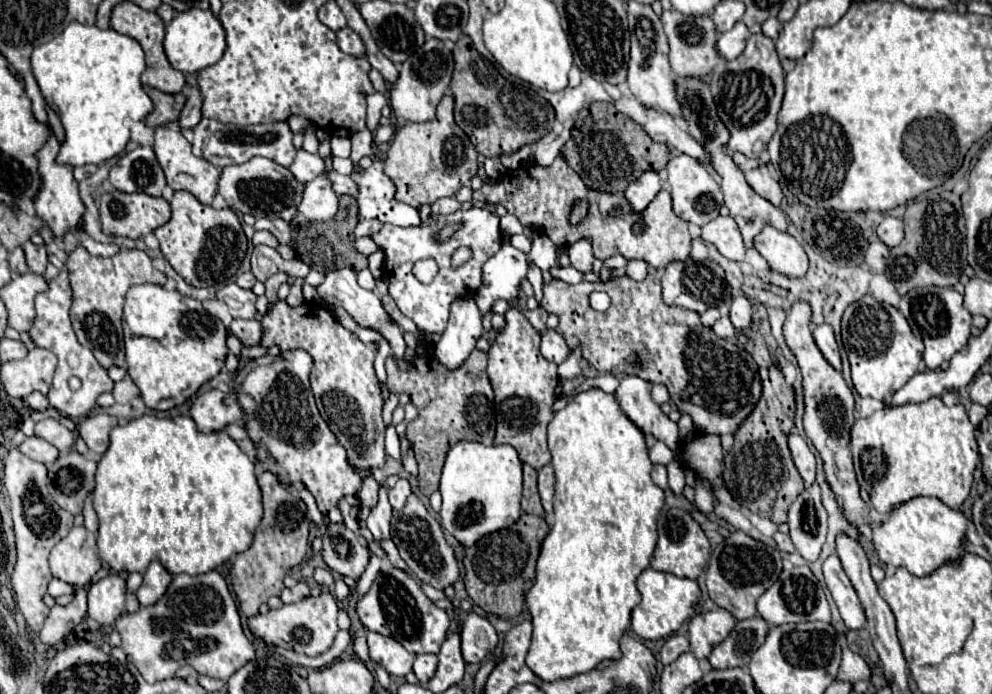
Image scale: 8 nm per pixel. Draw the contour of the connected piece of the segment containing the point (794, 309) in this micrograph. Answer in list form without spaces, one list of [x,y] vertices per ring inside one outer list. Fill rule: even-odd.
[[[797,300],[791,304],[791,308],[787,310],[785,324],[783,324],[783,334],[785,334],[785,340],[791,348],[791,352],[795,354],[795,358],[799,362],[801,372],[803,372],[803,390],[805,390],[803,424],[805,424],[805,432],[821,454],[825,480],[837,500],[837,506],[855,528],[859,528],[863,524],[871,524],[873,520],[869,516],[869,504],[865,504],[859,496],[859,484],[857,484],[857,476],[855,476],[853,460],[851,460],[851,452],[849,452],[849,432],[851,432],[851,426],[855,424],[853,394],[851,394],[847,382],[843,380],[841,372],[837,372],[823,358],[823,354],[819,352],[819,348],[813,340],[809,302]]]

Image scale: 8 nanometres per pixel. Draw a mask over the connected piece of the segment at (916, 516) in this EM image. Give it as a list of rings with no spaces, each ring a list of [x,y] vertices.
[[[913,498],[897,506],[885,524],[873,526],[871,540],[883,564],[903,566],[913,576],[929,576],[947,562],[959,562],[965,552],[967,526],[969,518],[961,510],[953,510],[937,498]]]

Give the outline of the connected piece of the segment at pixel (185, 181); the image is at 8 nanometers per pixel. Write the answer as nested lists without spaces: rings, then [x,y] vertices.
[[[159,126],[155,128],[155,154],[157,154],[157,160],[165,172],[165,178],[167,178],[167,186],[171,190],[185,190],[185,192],[191,192],[199,202],[211,206],[215,194],[217,194],[217,182],[219,182],[219,176],[221,176],[221,168],[209,164],[205,158],[197,158],[193,156],[191,152],[191,144],[187,142],[187,138],[171,128],[171,126]]]

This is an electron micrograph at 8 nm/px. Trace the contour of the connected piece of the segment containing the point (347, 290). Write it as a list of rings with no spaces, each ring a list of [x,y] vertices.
[[[341,268],[341,270],[333,270],[333,272],[327,272],[325,274],[325,280],[317,286],[317,294],[321,300],[327,300],[329,304],[339,304],[343,306],[359,326],[363,328],[371,328],[371,330],[377,330],[389,344],[391,344],[391,350],[393,350],[393,356],[403,356],[405,354],[405,342],[403,342],[403,334],[399,330],[399,326],[395,326],[389,318],[389,314],[385,312],[379,296],[375,292],[369,292],[369,290],[363,290],[359,284],[357,284],[357,278],[355,278],[355,272],[349,270],[349,268]]]

